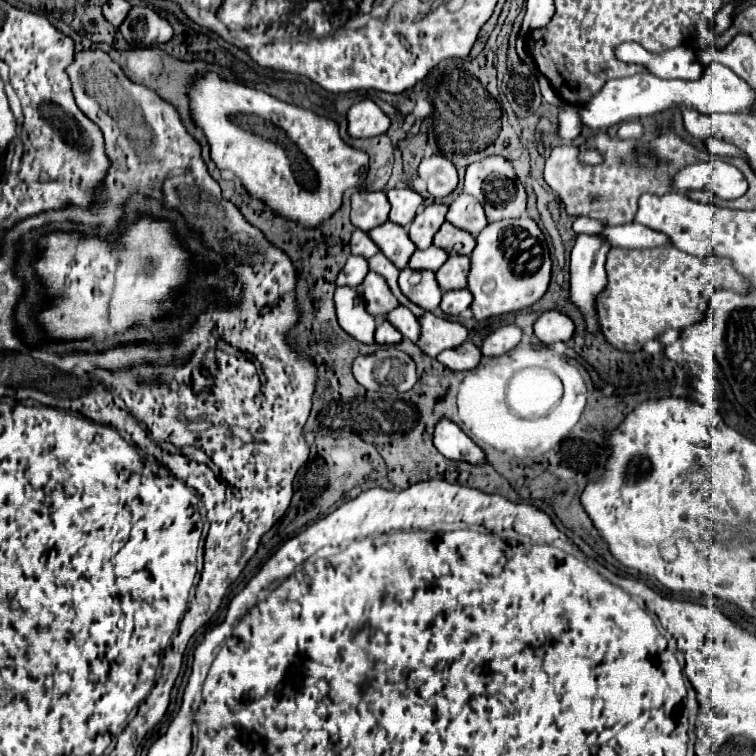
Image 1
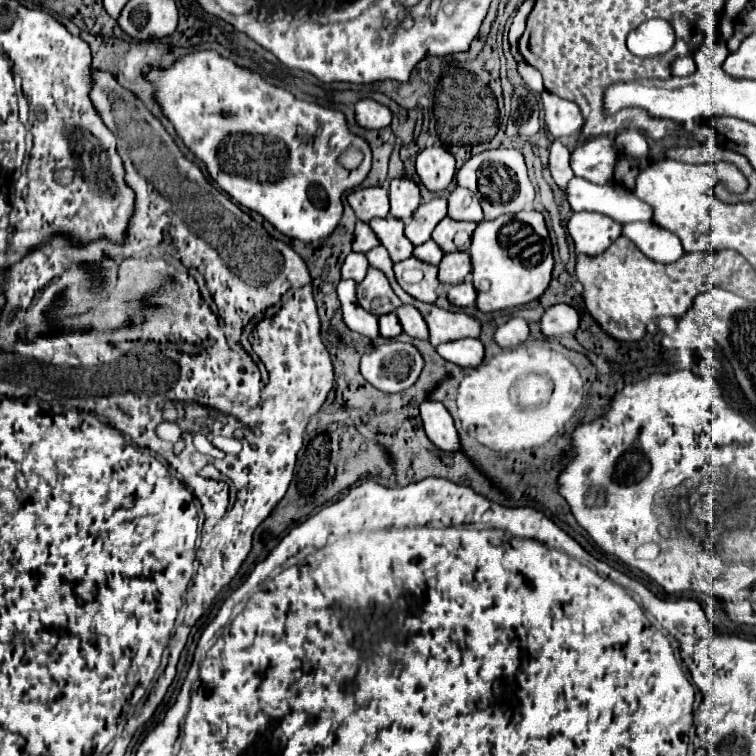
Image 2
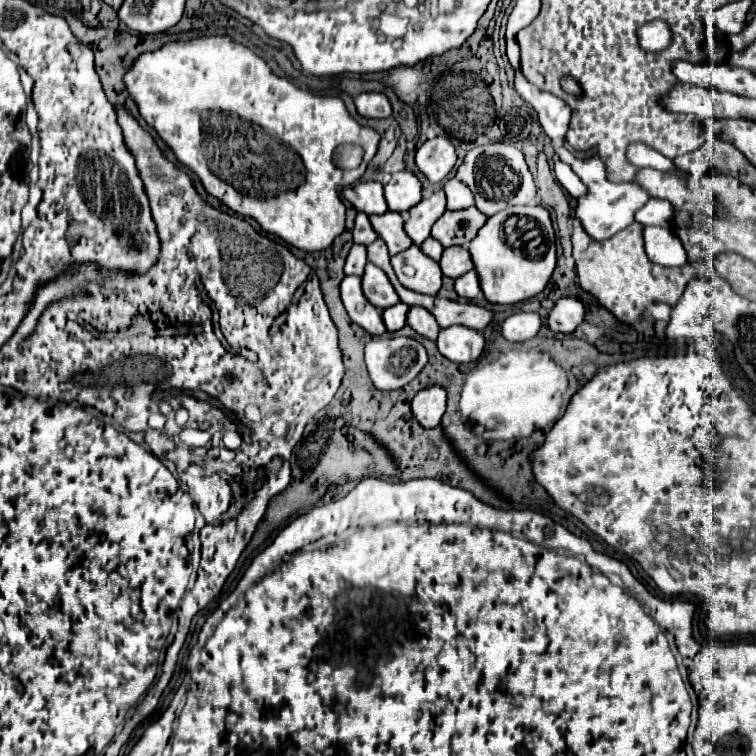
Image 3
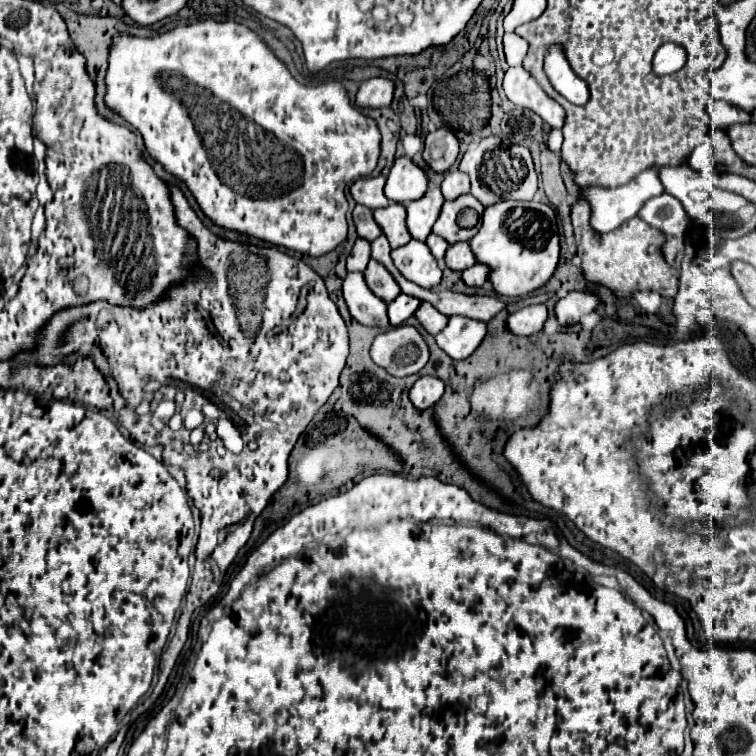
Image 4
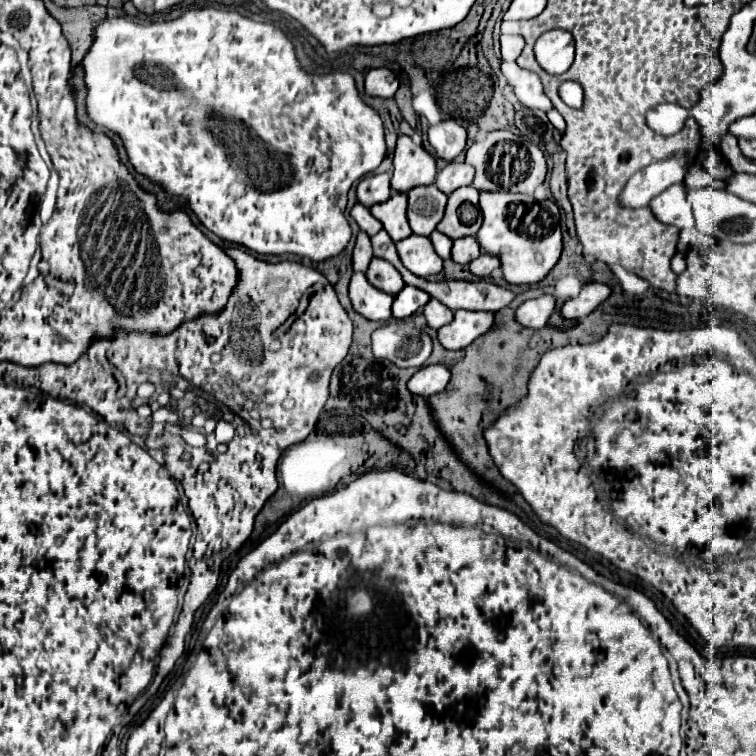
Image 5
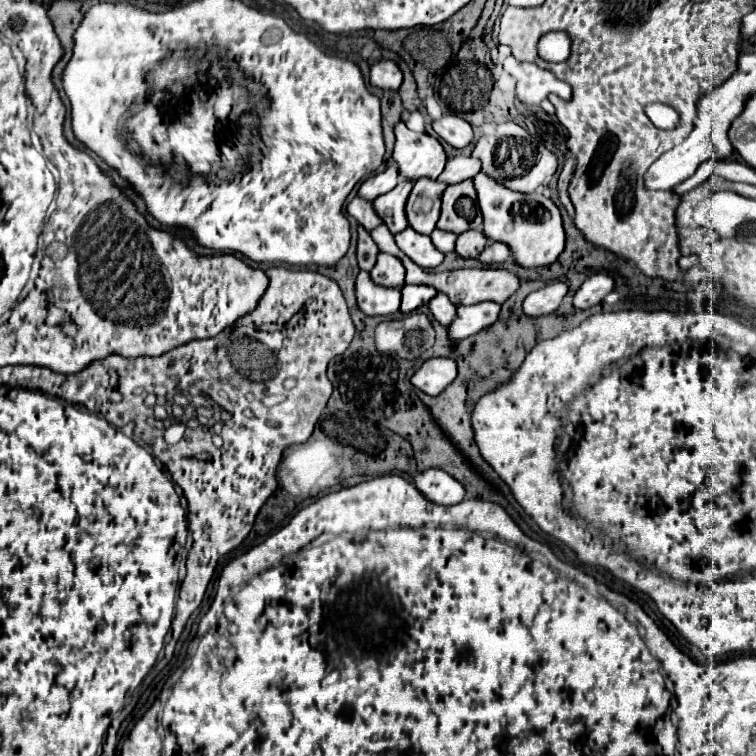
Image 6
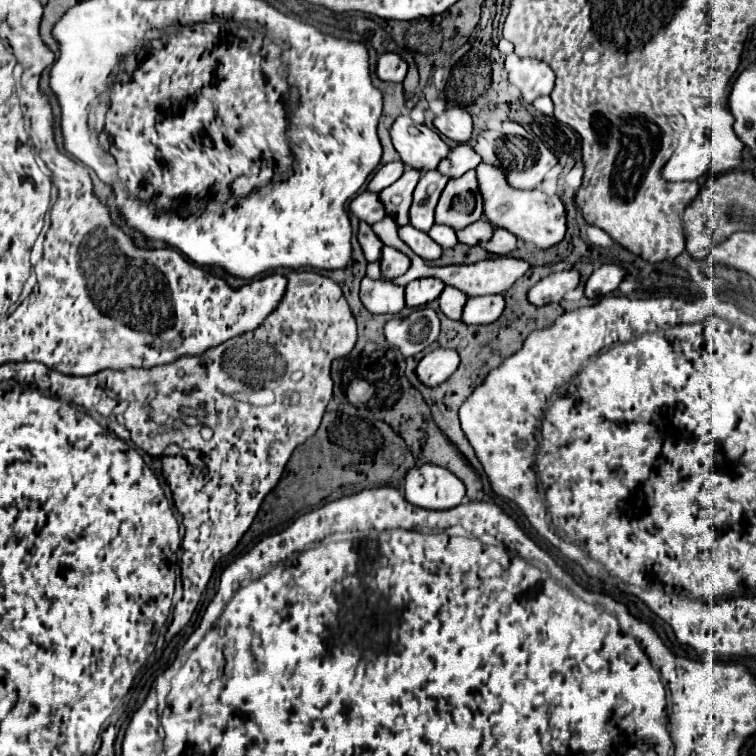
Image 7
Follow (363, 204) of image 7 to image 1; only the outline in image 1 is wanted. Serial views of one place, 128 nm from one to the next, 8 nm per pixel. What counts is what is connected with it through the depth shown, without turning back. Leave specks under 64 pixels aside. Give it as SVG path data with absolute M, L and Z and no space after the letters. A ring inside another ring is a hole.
M360 228L354 230L352 240L350 240L350 248L352 248L352 254L364 256L364 258L370 258L370 256L374 256L374 254L380 250L380 248L372 242L372 238L370 238L366 232L362 232Z

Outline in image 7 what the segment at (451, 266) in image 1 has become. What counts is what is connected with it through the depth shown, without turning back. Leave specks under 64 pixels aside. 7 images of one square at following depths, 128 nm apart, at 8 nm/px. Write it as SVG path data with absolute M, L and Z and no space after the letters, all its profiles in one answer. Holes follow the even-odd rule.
M480 218L474 224L470 224L468 228L458 230L456 234L458 234L458 240L462 244L468 244L468 246L486 246L486 242L492 238L492 232L494 232L494 226L486 218Z

